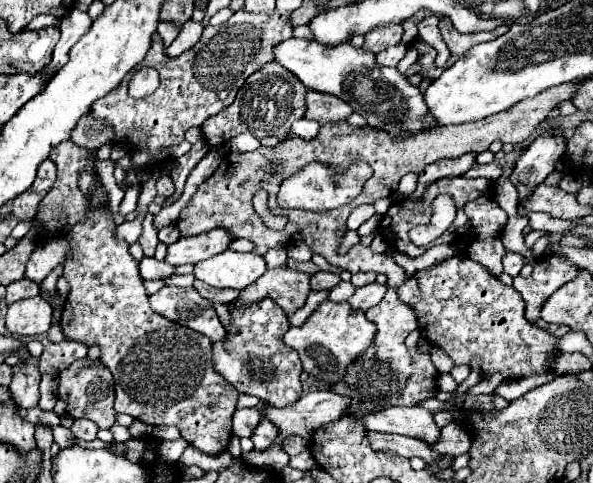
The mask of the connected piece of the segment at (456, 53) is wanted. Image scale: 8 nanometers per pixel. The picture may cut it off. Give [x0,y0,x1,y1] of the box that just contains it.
[439,18,509,64]

